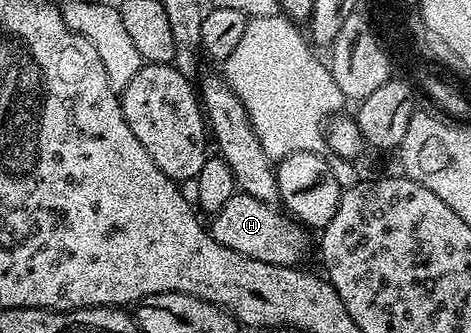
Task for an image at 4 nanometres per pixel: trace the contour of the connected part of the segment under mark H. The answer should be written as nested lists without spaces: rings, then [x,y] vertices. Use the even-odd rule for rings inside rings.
[[[235,192],[212,221],[212,236],[231,250],[255,261],[286,268],[298,267],[311,248],[310,231],[275,206],[247,193]]]

